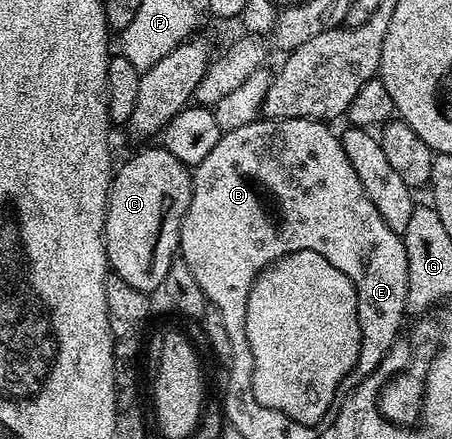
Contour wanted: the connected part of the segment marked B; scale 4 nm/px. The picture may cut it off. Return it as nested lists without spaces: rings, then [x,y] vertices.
[[[308,118],[257,119],[247,126],[223,132],[216,147],[212,147],[212,151],[208,151],[208,155],[204,155],[202,162],[193,170],[190,202],[182,220],[182,230],[178,233],[180,257],[188,263],[188,267],[192,267],[192,275],[196,275],[196,283],[200,283],[200,291],[204,291],[207,302],[217,309],[223,321],[229,323],[231,346],[245,347],[248,343],[248,338],[242,337],[242,328],[238,320],[242,318],[242,301],[246,301],[246,289],[250,286],[255,269],[281,262],[282,258],[288,257],[288,251],[292,249],[309,253],[318,252],[320,256],[326,254],[330,257],[330,261],[334,261],[336,268],[339,265],[394,265],[394,273],[402,269],[402,289],[408,291],[408,255],[404,251],[402,238],[384,223],[384,219],[380,219],[380,211],[372,207],[372,199],[368,199],[364,187],[360,187],[360,178],[357,177],[356,171],[352,171],[352,163],[348,163],[348,155],[344,155],[339,134],[333,133],[329,127],[331,126],[325,120]]]

